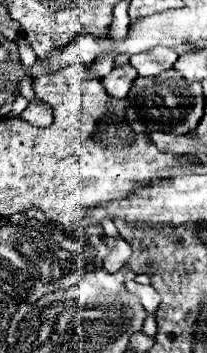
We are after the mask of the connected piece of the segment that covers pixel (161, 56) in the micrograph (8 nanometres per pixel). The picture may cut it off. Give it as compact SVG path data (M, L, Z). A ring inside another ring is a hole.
M156 46L152 52L142 52L140 56L132 56L130 64L138 70L140 76L158 76L160 72L172 68L178 60L178 54L170 48Z

